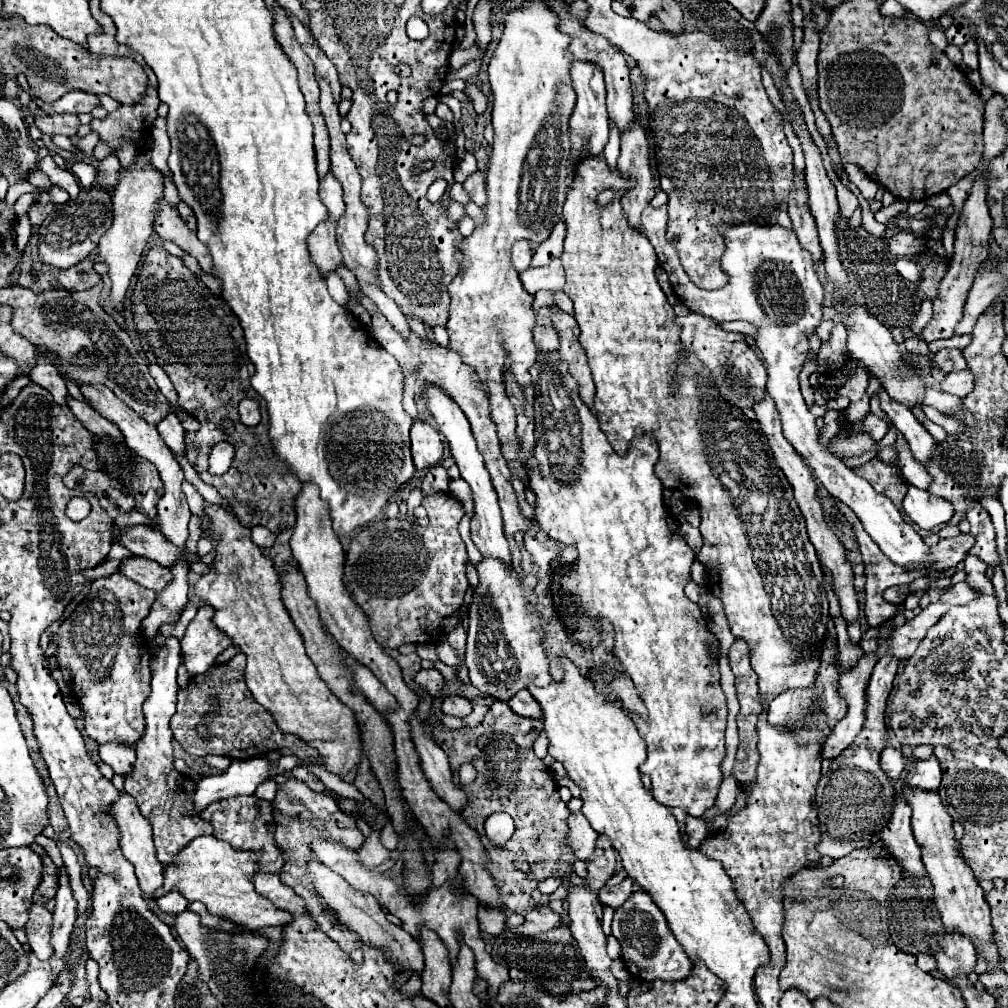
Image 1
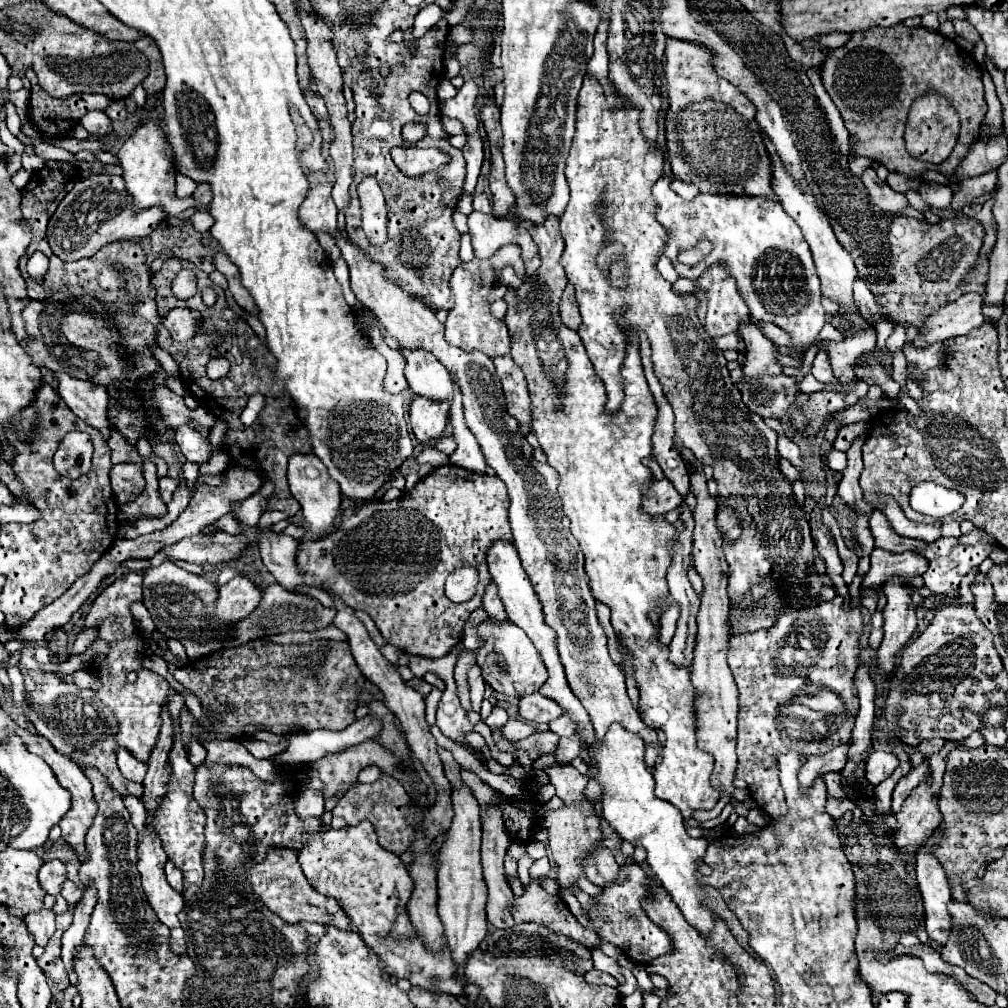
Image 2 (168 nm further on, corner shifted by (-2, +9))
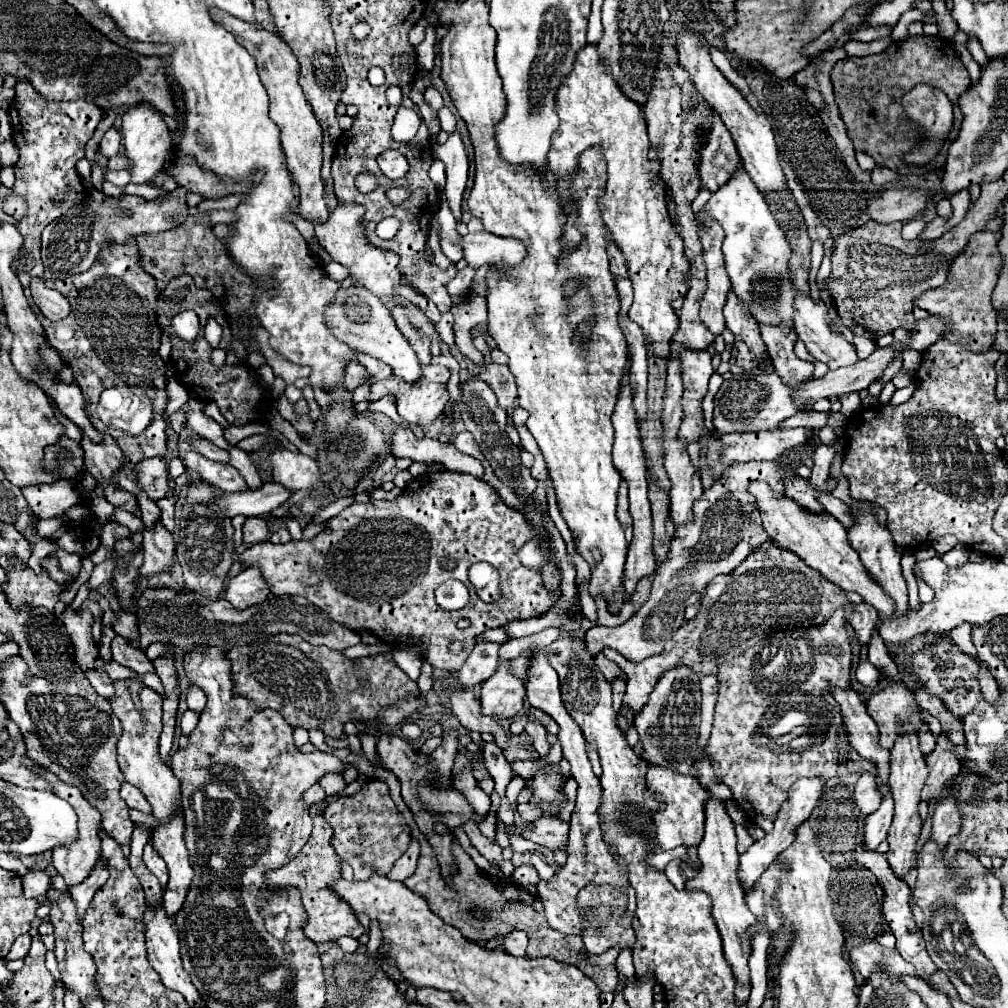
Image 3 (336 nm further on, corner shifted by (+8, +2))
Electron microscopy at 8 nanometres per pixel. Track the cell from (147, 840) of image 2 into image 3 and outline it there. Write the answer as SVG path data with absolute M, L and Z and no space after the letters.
M158 905L158 907L148 907L146 913L144 913L144 923L146 923L146 947L148 947L148 961L150 965L156 969L156 973L160 975L162 983L168 987L168 989L174 989L174 991L180 991L188 1005L202 1005L204 1007L204 1001L198 993L198 989L192 985L188 973L184 971L182 967L182 957L180 957L180 939L178 939L178 933L176 933L176 923L172 917L166 917L164 913L164 907Z

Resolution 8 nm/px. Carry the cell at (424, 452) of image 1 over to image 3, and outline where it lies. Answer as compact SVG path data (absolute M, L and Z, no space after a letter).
M422 365L422 377L416 381L416 385L408 385L408 381L400 381L398 377L386 377L380 383L376 383L376 391L384 391L380 397L386 393L394 393L398 399L398 413L400 417L410 423L410 425L430 425L442 411L446 401L450 399L446 383L450 379L450 371L442 365Z

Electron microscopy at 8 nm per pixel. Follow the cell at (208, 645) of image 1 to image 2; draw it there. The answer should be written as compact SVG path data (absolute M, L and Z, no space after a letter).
M238 576L228 584L220 586L216 600L216 616L224 624L232 624L248 618L248 614L258 606L262 594L254 582Z

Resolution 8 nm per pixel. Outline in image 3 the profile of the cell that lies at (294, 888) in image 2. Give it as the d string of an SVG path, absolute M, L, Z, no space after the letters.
M314 803L310 807L310 815L314 821L314 835L308 839L308 843L300 849L300 853L282 869L274 869L266 873L266 881L270 885L278 885L278 887L298 887L302 893L302 903L304 909L308 913L308 925L304 927L304 933L314 941L314 943L324 943L324 941L336 941L344 935L358 939L364 933L364 927L360 925L358 917L352 913L352 909L348 909L346 901L340 901L340 897L334 897L332 889L328 889L328 885L332 885L332 881L336 881L336 877L342 875L340 865L342 859L336 855L334 847L332 847L332 827L328 825L328 821L322 815L322 803Z

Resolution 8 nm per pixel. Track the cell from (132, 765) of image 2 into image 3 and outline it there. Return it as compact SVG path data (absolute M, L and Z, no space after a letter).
M124 783L124 785L122 785L120 797L126 801L126 805L128 805L130 809L138 809L138 811L142 811L142 813L150 813L150 811L152 811L152 807L148 805L148 801L146 801L146 797L140 793L140 789L136 789L136 787L130 785L130 783Z

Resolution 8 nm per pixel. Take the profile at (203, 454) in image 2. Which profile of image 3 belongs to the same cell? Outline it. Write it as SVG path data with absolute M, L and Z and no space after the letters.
M186 453L184 465L188 469L192 469L198 477L206 479L208 483L218 485L226 493L240 493L240 491L248 491L250 489L246 485L244 477L232 465L210 461L210 459L202 457L200 453Z

